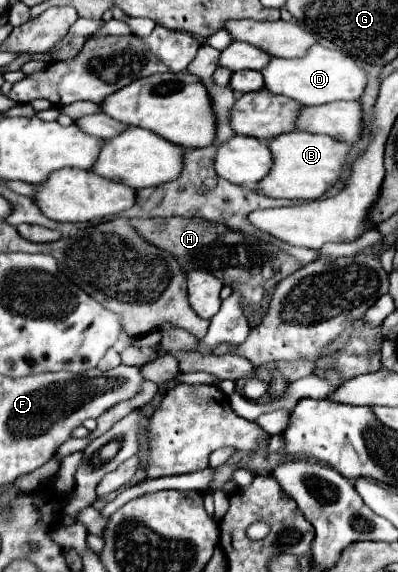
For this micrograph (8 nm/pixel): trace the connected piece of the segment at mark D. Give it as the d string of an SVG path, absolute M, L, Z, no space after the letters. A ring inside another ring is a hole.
M321 45L309 47L307 55L295 59L277 59L273 57L265 69L261 69L265 79L265 89L273 95L285 95L295 99L301 105L325 105L331 101L355 101L361 97L367 75L365 71L341 51L325 49Z

